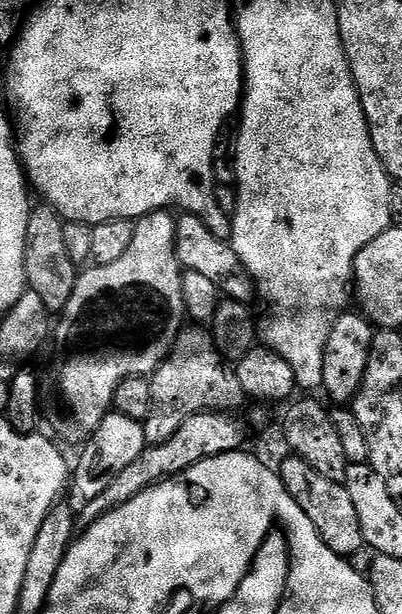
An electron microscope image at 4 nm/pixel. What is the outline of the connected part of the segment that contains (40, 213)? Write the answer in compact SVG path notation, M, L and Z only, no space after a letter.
M36 204L29 215L25 275L30 292L41 295L41 303L45 303L48 314L58 314L67 306L73 295L77 266L69 259L69 251L65 248L65 222L52 205Z

